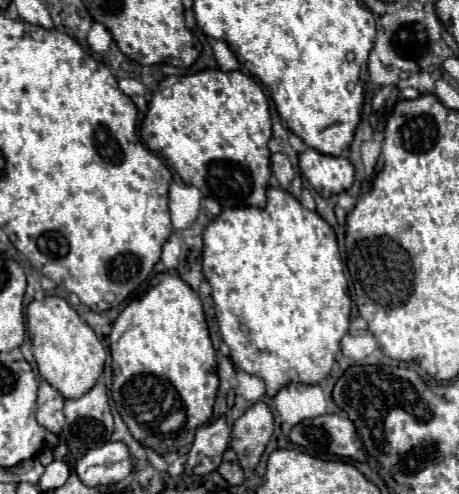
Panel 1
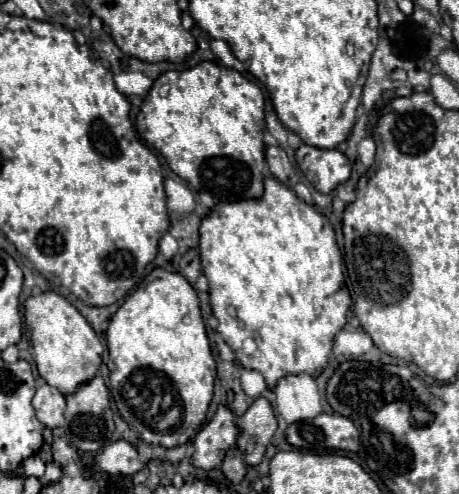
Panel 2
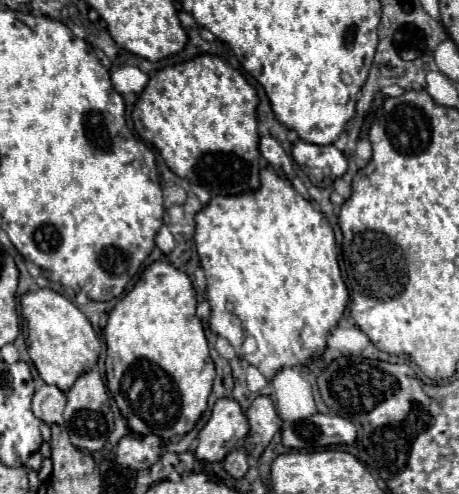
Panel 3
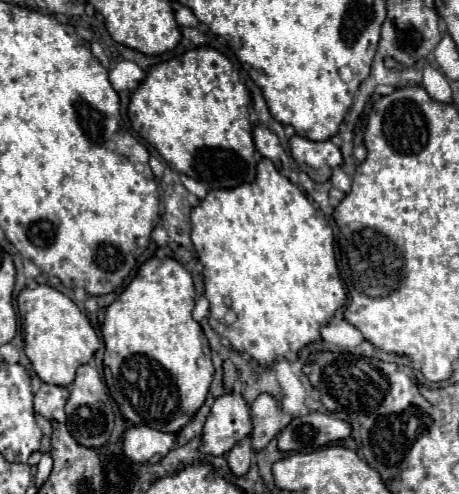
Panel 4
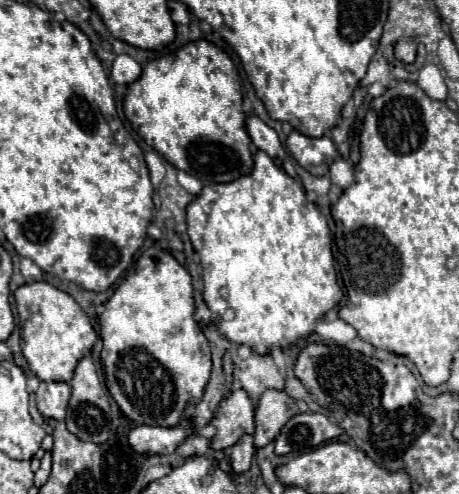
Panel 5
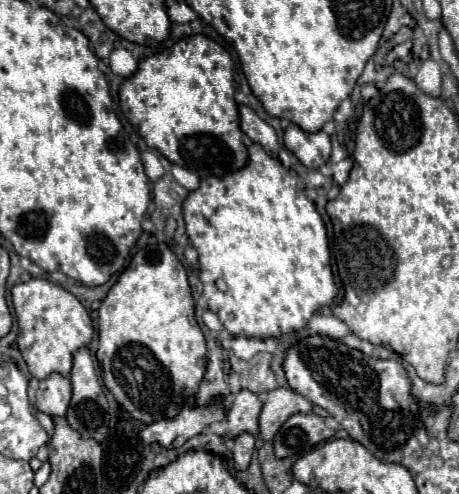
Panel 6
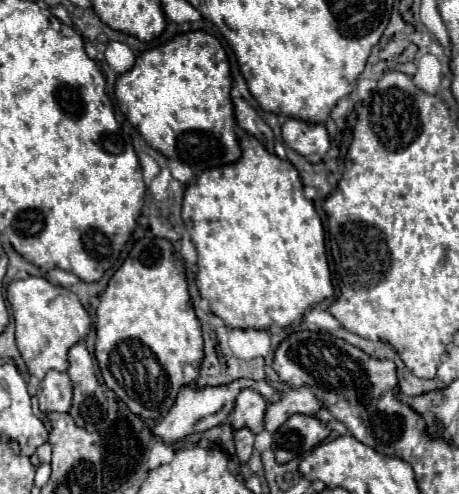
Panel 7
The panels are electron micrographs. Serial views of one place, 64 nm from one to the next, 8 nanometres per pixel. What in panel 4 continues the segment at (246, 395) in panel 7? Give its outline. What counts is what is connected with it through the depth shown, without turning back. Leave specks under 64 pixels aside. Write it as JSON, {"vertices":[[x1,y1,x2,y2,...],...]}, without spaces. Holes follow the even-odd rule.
{"vertices":[[224,394,214,402,204,424,200,452,208,456,222,456,250,432,250,410,244,398,240,394]]}

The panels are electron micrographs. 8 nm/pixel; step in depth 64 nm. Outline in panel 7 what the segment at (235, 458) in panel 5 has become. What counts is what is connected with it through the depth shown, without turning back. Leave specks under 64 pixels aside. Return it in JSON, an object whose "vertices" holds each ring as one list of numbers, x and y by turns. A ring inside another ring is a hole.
{"vertices":[[248,428,234,432,234,444,236,444,236,456,240,464,246,464,250,460,252,448,254,448,254,434]]}

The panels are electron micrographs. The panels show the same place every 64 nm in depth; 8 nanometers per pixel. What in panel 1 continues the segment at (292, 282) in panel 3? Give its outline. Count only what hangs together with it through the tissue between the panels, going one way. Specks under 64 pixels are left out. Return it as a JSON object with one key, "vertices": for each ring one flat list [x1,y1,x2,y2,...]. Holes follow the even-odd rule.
{"vertices":[[268,188,266,196,266,208,224,210,206,226,202,268,212,286,216,320,222,340,230,348,230,360,238,370,262,378,266,394,272,398,292,382,318,386,330,376,340,342,350,328,352,300,330,224,280,188]]}

